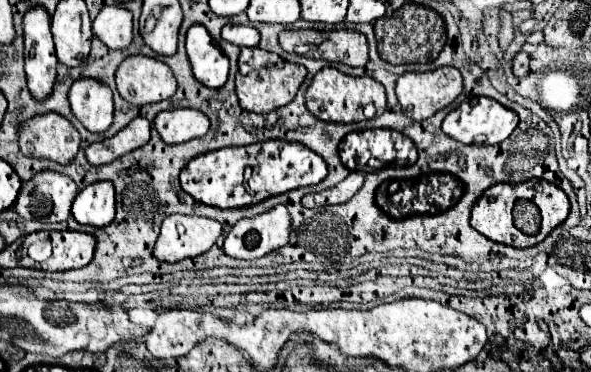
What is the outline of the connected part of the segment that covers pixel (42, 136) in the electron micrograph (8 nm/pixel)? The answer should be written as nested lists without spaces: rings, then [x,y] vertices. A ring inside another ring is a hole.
[[[47,113],[45,117],[33,117],[29,125],[21,125],[19,147],[27,157],[69,165],[79,151],[79,133],[65,117]]]

